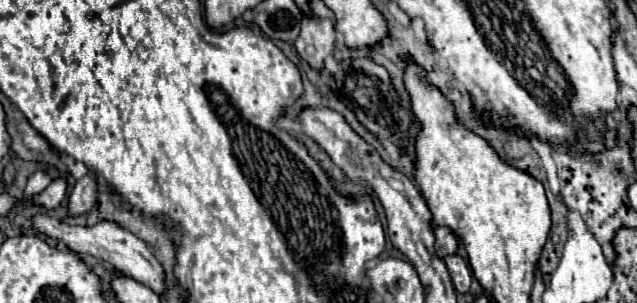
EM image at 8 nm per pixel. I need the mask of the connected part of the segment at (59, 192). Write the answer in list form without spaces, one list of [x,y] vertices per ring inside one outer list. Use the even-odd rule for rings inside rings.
[[[58,178],[42,194],[34,196],[34,202],[42,204],[46,208],[58,208],[62,204],[64,196],[66,196],[66,180],[64,178]]]

